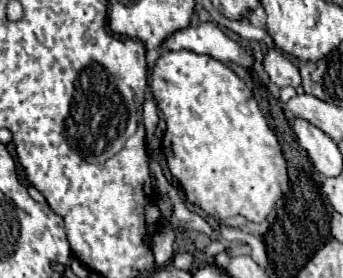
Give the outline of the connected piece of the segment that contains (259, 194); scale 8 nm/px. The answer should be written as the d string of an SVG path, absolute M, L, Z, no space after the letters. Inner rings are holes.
M164 50L162 56L156 60L154 64L154 70L150 74L150 90L152 90L152 96L158 104L158 108L162 110L164 118L166 118L166 134L162 138L162 150L164 150L164 156L166 156L166 162L168 162L168 168L172 172L172 176L182 184L184 192L186 192L186 198L190 204L198 206L204 210L206 216L210 218L230 218L230 216L244 216L248 222L262 222L270 212L276 210L277 214L283 209L283 196L290 188L289 177L287 173L286 160L284 160L284 154L282 154L282 148L276 140L276 134L268 128L266 124L266 118L258 106L258 102L254 100L254 94L252 90L246 86L246 82L242 78L238 78L226 64L222 64L220 60L214 60L210 56L204 56L204 54L196 54L196 52L188 52L188 50L178 50L178 52L172 52L172 50Z

